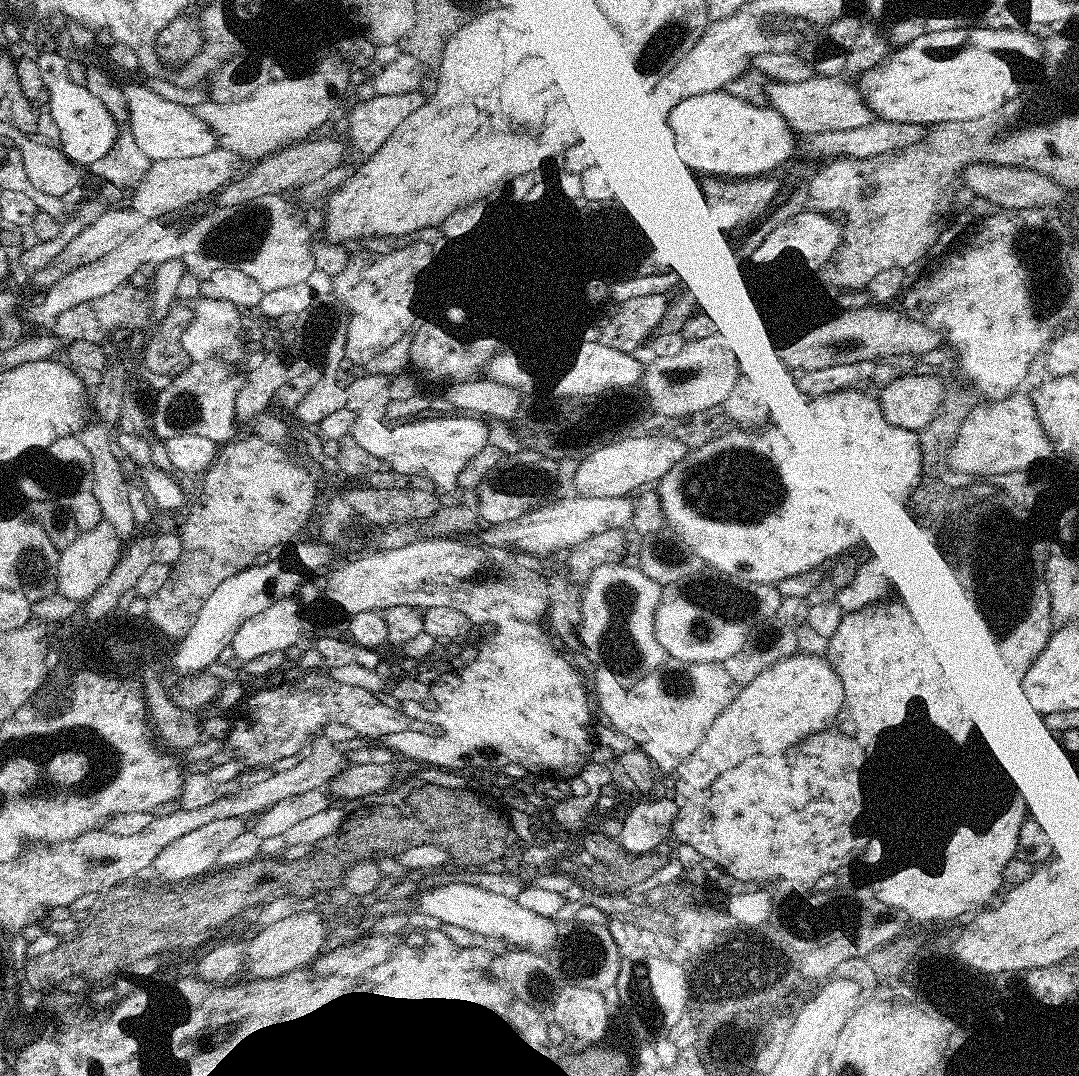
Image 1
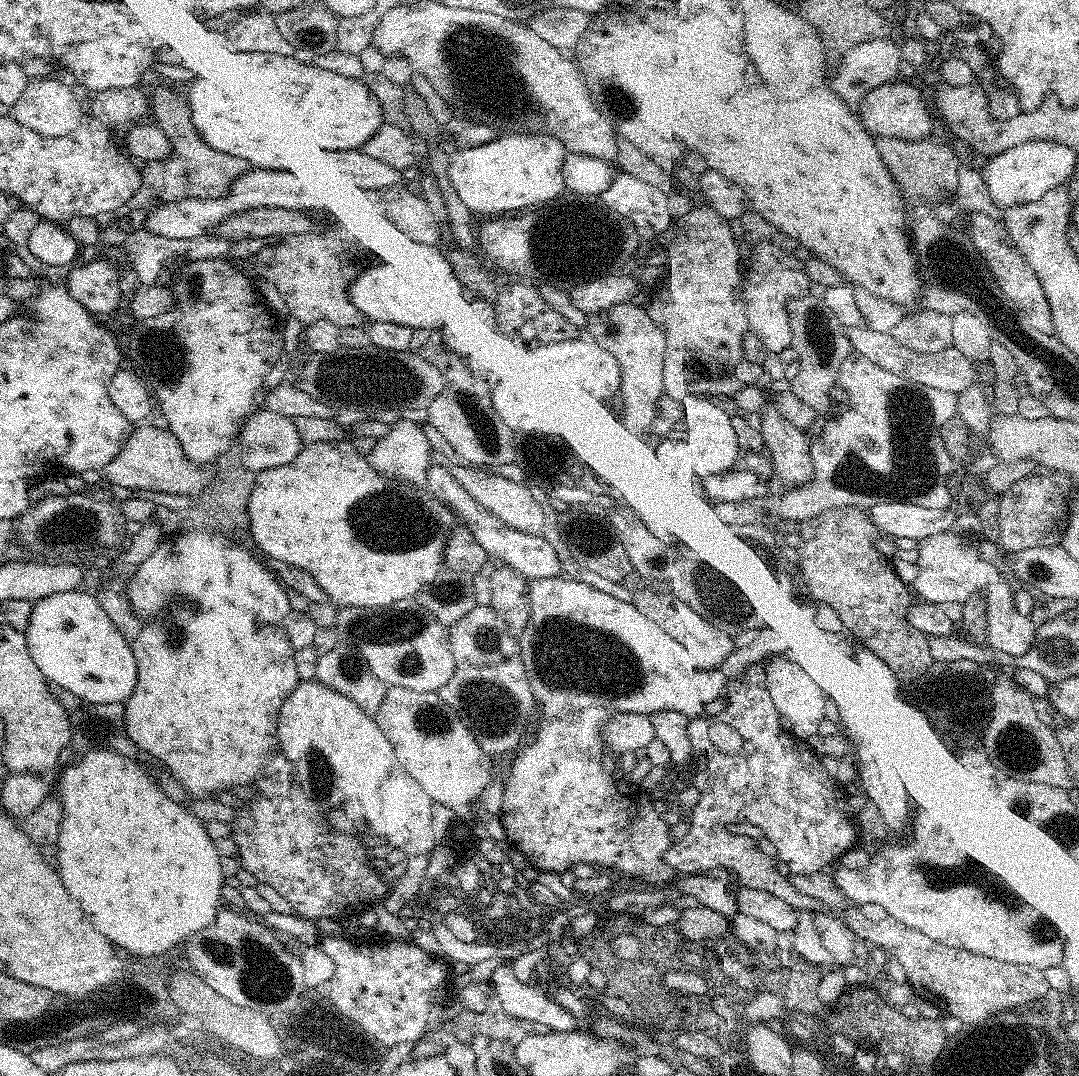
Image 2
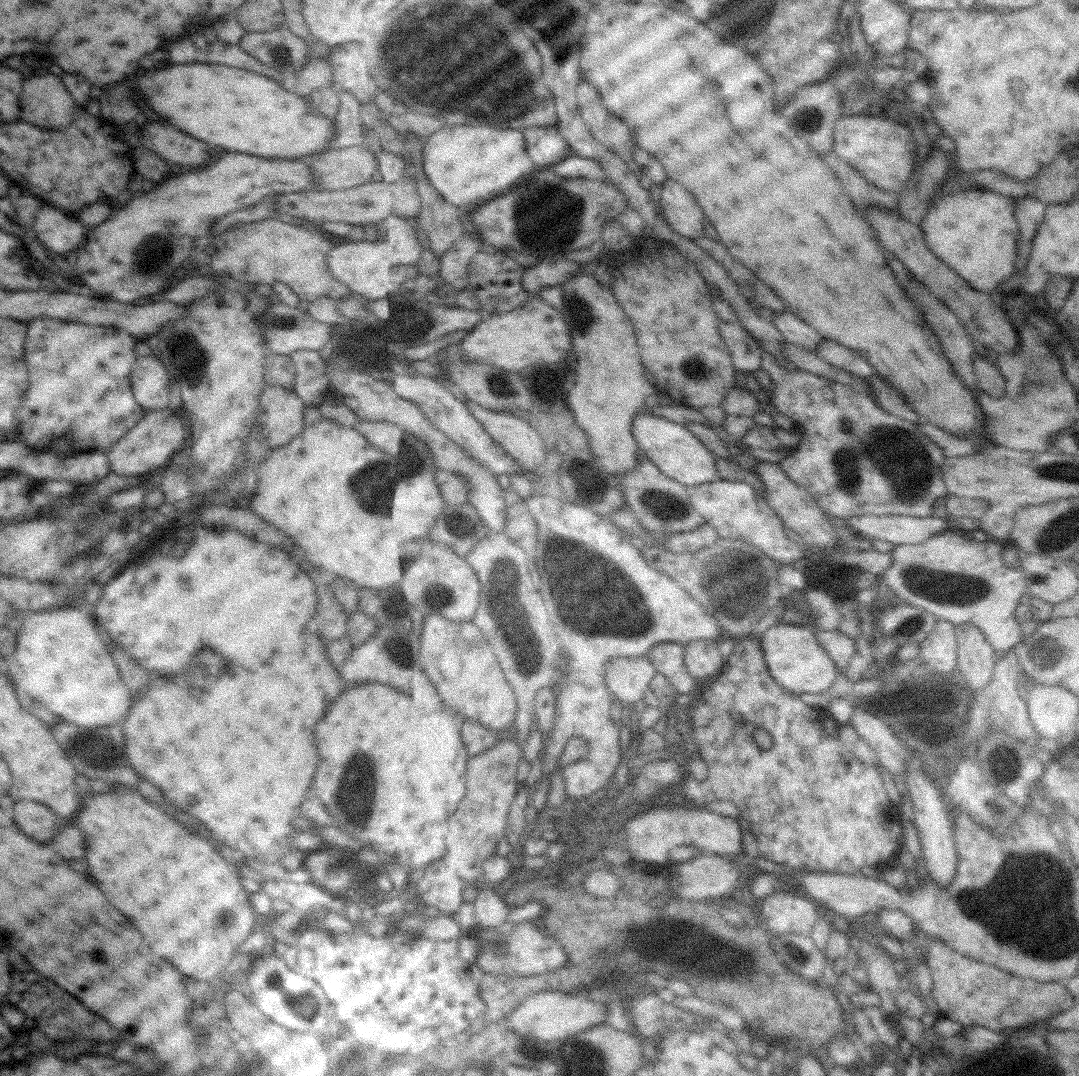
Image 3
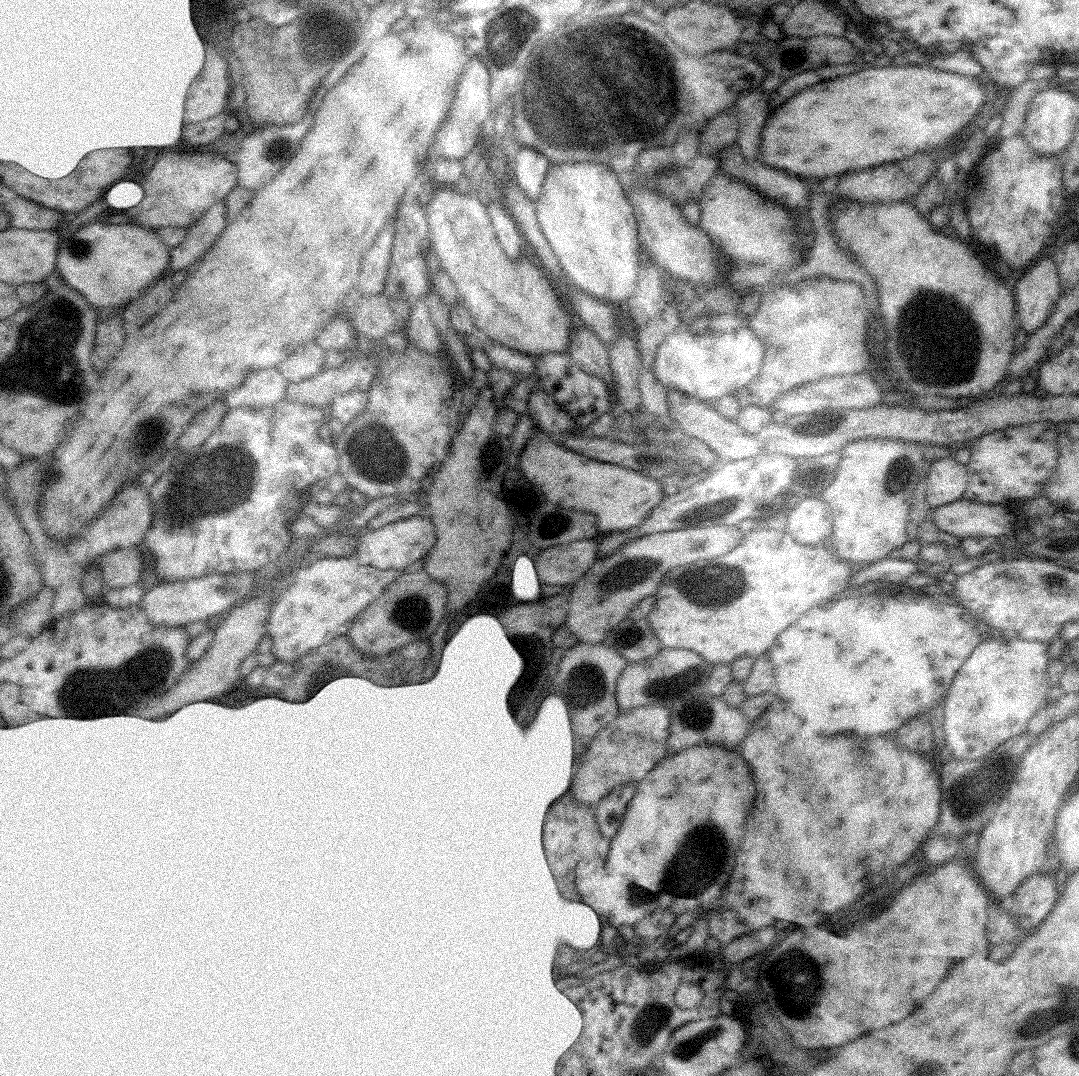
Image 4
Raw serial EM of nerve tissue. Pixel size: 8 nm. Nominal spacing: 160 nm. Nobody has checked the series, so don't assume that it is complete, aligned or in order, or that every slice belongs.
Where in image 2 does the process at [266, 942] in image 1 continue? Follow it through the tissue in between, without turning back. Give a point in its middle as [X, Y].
[769, 1054]

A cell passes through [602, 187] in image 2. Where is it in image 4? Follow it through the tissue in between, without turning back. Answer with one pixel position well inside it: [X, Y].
[529, 169]

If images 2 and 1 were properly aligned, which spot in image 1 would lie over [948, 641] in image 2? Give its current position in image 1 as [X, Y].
[146, 576]

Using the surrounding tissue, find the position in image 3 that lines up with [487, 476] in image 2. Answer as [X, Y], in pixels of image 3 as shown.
[483, 406]

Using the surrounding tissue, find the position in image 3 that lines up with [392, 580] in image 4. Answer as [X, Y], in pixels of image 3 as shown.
[686, 487]

